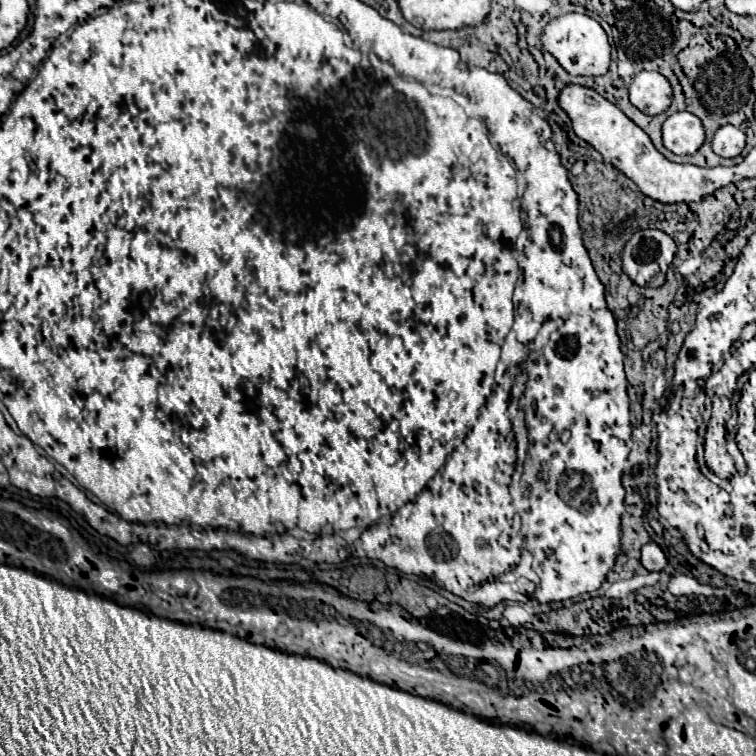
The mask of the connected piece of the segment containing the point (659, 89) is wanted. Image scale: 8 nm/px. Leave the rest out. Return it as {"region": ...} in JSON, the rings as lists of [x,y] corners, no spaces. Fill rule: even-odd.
{"region":[[[656,71],[638,73],[628,89],[632,105],[646,115],[660,115],[672,103],[672,87],[668,79]]]}

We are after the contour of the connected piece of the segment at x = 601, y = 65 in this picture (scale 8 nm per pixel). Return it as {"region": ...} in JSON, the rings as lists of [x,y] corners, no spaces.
{"region":[[[568,13],[552,19],[544,29],[542,43],[544,43],[544,49],[550,51],[570,75],[604,75],[610,67],[612,47],[610,47],[608,35],[600,27],[600,23],[588,15]]]}

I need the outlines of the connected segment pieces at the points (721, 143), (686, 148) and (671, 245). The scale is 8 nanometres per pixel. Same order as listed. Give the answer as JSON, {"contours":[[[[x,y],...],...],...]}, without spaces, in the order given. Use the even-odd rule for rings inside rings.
{"contours":[[[[724,125],[712,139],[712,149],[720,157],[738,157],[746,147],[746,133],[734,125]]],[[[688,111],[670,115],[662,125],[662,133],[666,149],[676,155],[694,155],[706,139],[702,121]]],[[[644,229],[632,235],[624,247],[626,275],[642,287],[662,287],[666,271],[676,255],[676,243],[660,229]]]]}

